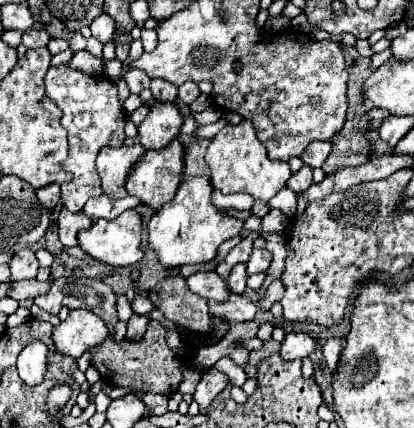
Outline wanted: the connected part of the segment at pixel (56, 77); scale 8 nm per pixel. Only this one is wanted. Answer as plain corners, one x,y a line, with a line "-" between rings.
67,63
49,67
45,75
45,91
47,97
63,111
61,125
69,131
69,155
63,161
63,169
71,171
73,179
61,185
61,199
69,211
79,213
87,199
99,197
103,193
95,167
95,157
103,145
123,145
123,127
127,121
127,113
123,105
117,101
115,83
103,77
93,77
77,69
71,69

